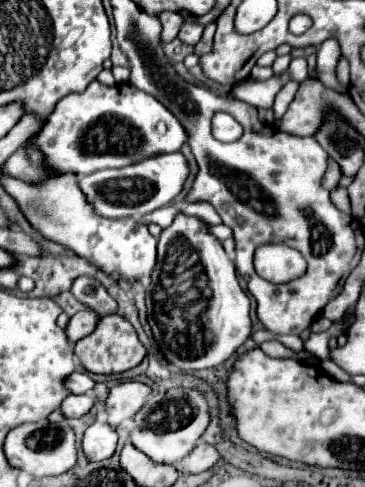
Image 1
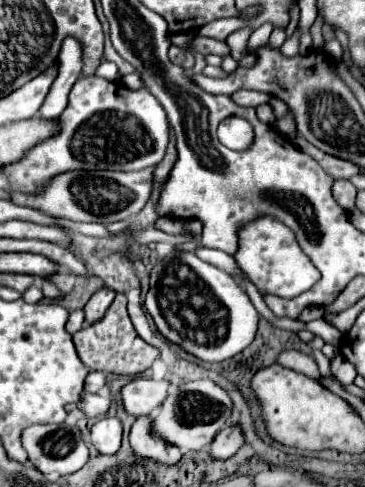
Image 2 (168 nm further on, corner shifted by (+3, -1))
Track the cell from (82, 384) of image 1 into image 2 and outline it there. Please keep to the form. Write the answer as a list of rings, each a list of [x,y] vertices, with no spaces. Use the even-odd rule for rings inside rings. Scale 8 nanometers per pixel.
[[[91,371],[89,375],[87,375],[87,379],[85,379],[85,385],[83,385],[83,389],[87,391],[87,393],[97,393],[103,385],[107,383],[107,375],[105,373],[99,373],[99,371]]]

